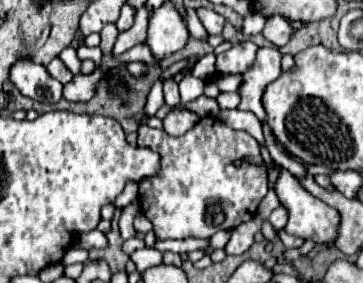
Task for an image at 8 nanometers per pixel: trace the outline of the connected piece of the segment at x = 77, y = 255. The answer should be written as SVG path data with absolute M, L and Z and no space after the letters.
M73 248L73 250L67 250L61 264L63 266L69 266L69 264L77 264L77 262L89 262L89 256L87 256L87 250L79 250L79 248Z

